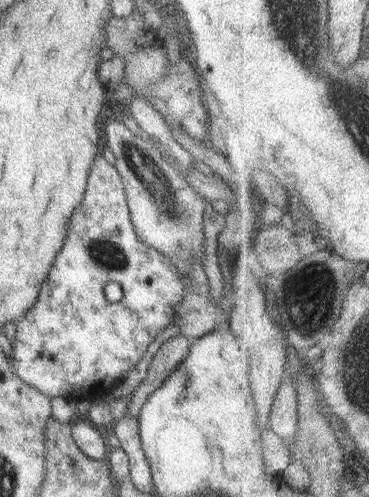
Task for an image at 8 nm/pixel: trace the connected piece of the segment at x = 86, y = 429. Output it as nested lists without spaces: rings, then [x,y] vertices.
[[[75,419],[71,423],[71,434],[78,449],[88,458],[93,458],[96,461],[107,459],[108,442],[102,438],[102,434],[98,432],[96,426],[90,426],[84,421]]]

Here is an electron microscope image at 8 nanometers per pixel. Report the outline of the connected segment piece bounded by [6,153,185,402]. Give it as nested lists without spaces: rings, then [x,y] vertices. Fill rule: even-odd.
[[[100,153],[95,156],[83,199],[75,208],[70,222],[67,224],[68,232],[66,233],[63,247],[57,252],[53,260],[52,268],[48,271],[48,276],[41,286],[36,302],[28,312],[24,313],[16,322],[16,334],[11,341],[12,354],[6,354],[11,364],[11,369],[18,378],[21,378],[26,384],[39,390],[44,396],[54,398],[62,396],[70,401],[89,400],[96,402],[105,398],[116,386],[118,380],[125,375],[125,372],[133,369],[141,356],[148,350],[150,343],[164,330],[170,323],[175,313],[175,308],[180,306],[180,302],[185,297],[185,285],[183,284],[184,275],[180,273],[173,262],[159,250],[148,246],[139,239],[135,232],[134,225],[131,222],[129,208],[127,205],[127,196],[124,192],[122,179],[115,166],[112,166]],[[107,282],[118,282],[122,287],[124,295],[118,303],[111,303],[104,296],[104,286]]]

